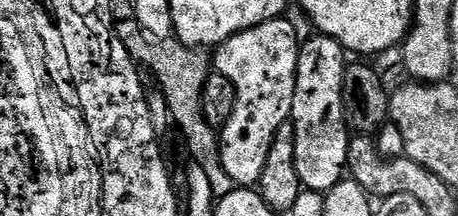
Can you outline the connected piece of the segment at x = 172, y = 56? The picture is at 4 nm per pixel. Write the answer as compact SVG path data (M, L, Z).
M138 18L121 20L114 28L115 35L124 43L136 64L147 66L155 74L158 90L162 91L167 102L167 114L172 124L179 126L187 147L191 150L194 162L205 169L205 177L209 177L209 185L213 185L213 193L220 197L236 188L234 181L225 173L219 156L219 136L216 128L205 121L205 113L201 109L201 89L205 89L207 76L212 74L213 59L206 50L187 47L178 38L159 39L154 43L143 32Z

